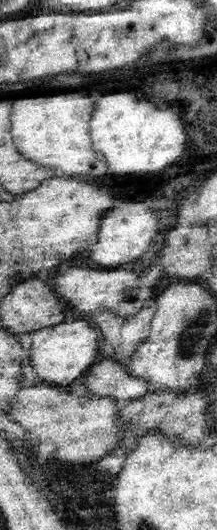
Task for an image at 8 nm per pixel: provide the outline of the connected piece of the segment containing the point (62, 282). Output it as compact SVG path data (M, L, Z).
M71 267L67 273L59 275L55 279L55 295L67 303L71 303L79 313L85 313L87 319L91 317L93 305L97 309L109 311L113 315L117 315L119 319L131 319L133 315L137 315L143 309L143 303L153 297L149 287L143 287L139 283L141 275L137 275L135 271L127 271L127 269L111 269L111 271L97 271L97 269L81 269L81 267Z

